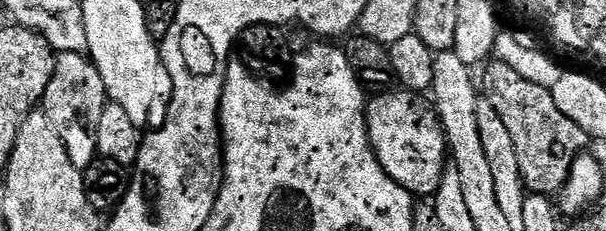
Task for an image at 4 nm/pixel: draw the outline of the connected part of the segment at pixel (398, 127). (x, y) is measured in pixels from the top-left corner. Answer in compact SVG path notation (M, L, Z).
M413 91L371 96L366 107L366 130L376 159L387 175L415 198L433 198L444 180L444 169L448 167L446 136L433 104Z

